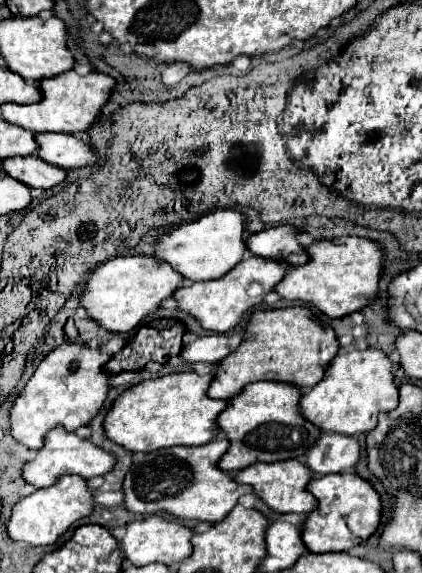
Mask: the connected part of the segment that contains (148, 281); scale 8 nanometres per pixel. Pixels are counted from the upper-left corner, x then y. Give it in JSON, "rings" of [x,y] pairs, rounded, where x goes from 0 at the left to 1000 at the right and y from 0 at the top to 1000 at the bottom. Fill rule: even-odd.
{"rings":[[[277,447],[244,457],[216,475],[206,503],[197,506],[192,534],[258,579],[315,579],[325,565],[367,545],[386,524],[405,520],[429,503],[434,482],[415,475],[396,457],[372,457],[367,447]]]}

